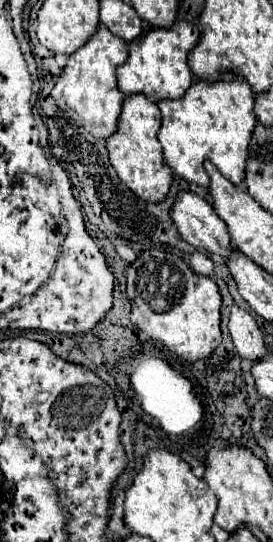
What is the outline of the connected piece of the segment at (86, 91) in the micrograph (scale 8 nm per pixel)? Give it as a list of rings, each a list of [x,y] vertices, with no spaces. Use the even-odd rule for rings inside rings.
[[[100,27],[90,37],[90,41],[76,51],[76,55],[68,57],[68,65],[64,67],[56,87],[52,89],[52,97],[58,107],[98,139],[108,139],[118,129],[124,95],[120,95],[120,89],[116,85],[116,67],[124,65],[126,59],[128,43],[112,35],[106,27]]]

